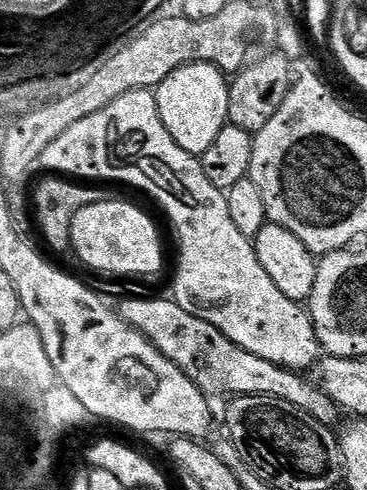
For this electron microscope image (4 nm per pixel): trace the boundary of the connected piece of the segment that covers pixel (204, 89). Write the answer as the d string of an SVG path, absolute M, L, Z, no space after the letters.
M205 60L181 64L154 89L154 94L159 117L161 122L165 122L165 130L169 130L169 134L173 134L173 138L177 142L177 146L181 146L181 150L200 158L205 154L205 150L209 150L209 146L213 146L213 138L217 138L217 134L221 134L221 130L229 122L230 116L227 115L233 112L228 77L217 65Z

